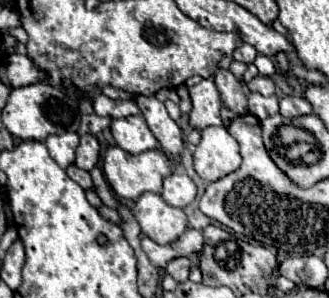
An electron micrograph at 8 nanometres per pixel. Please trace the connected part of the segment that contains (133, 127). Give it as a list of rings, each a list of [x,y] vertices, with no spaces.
[[[140,115],[114,119],[110,129],[112,129],[112,137],[118,143],[118,147],[122,147],[128,153],[136,155],[136,153],[158,147],[156,137],[152,135],[152,131],[148,129],[146,121]]]

